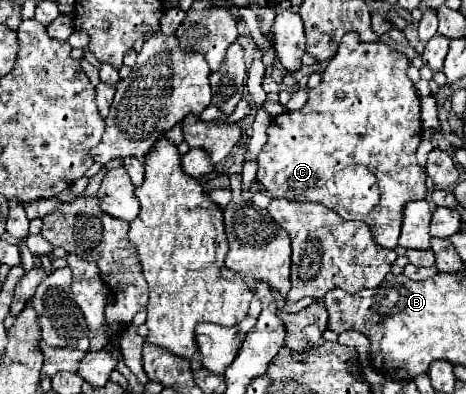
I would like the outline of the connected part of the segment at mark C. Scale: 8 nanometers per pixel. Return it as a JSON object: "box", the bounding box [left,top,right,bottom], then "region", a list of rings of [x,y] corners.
{"box":[257,31,427,249],"region":[[[351,31],[347,35],[343,35],[341,43],[339,43],[339,51],[337,55],[329,61],[327,69],[323,71],[323,79],[321,83],[309,91],[309,99],[305,103],[303,109],[299,111],[283,111],[281,115],[273,117],[269,129],[267,129],[267,143],[263,147],[263,151],[257,157],[257,181],[263,183],[263,187],[269,191],[271,197],[285,197],[289,201],[311,201],[311,203],[321,203],[333,211],[343,213],[347,219],[359,219],[363,223],[367,223],[377,239],[377,243],[381,247],[387,249],[395,249],[397,247],[397,239],[399,239],[399,231],[401,231],[401,211],[403,205],[407,201],[417,201],[417,199],[425,199],[427,195],[427,187],[425,187],[425,173],[423,169],[417,165],[415,159],[415,149],[419,145],[419,133],[423,131],[421,127],[421,117],[419,117],[419,95],[417,89],[413,87],[411,79],[407,77],[407,69],[409,69],[409,59],[405,53],[385,45],[385,43],[363,43],[359,39],[359,33]]]}

